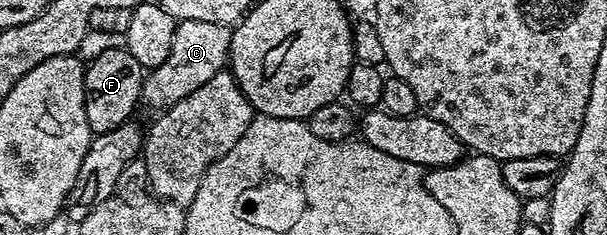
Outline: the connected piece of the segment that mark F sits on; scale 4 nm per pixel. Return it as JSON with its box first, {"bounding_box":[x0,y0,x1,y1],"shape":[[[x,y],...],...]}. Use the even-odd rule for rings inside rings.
{"bounding_box":[85,48,146,135],"shape":[[[125,48],[107,49],[95,57],[85,69],[85,112],[93,135],[102,135],[134,118],[133,110],[141,103],[141,87],[146,72]]]}

